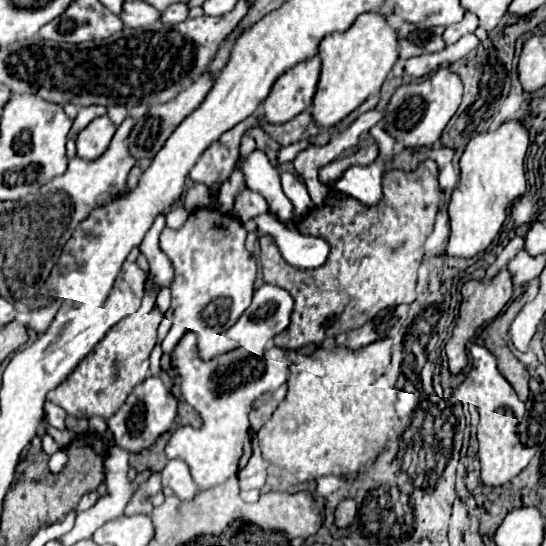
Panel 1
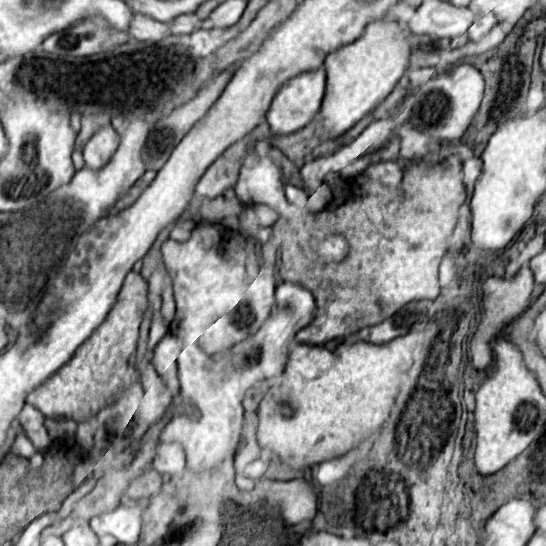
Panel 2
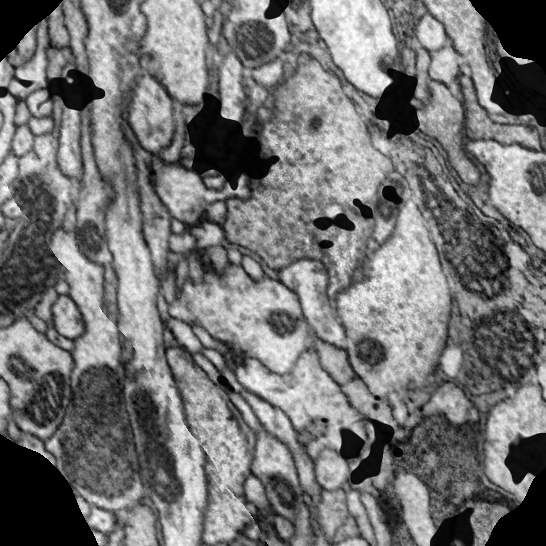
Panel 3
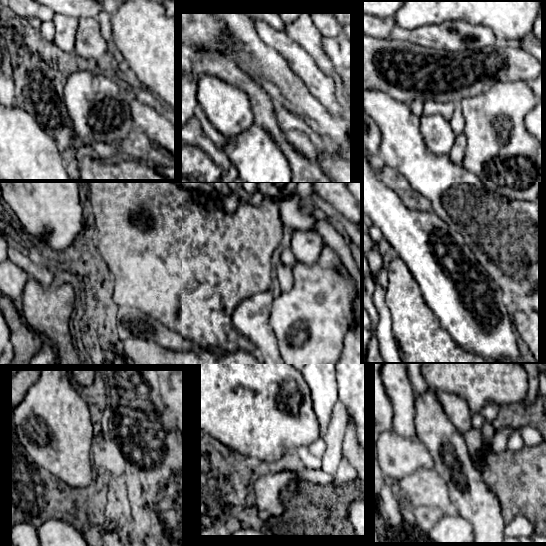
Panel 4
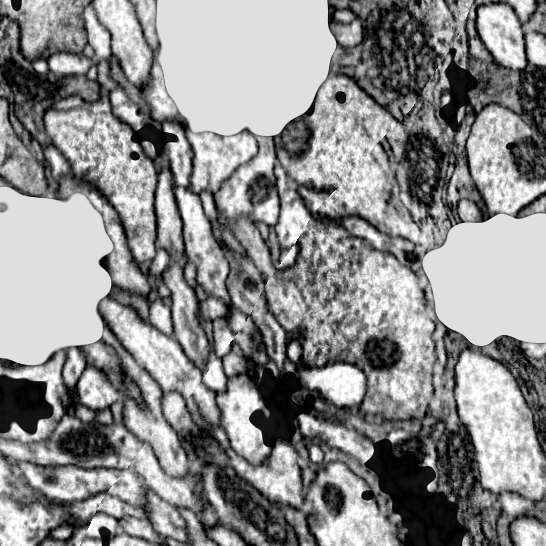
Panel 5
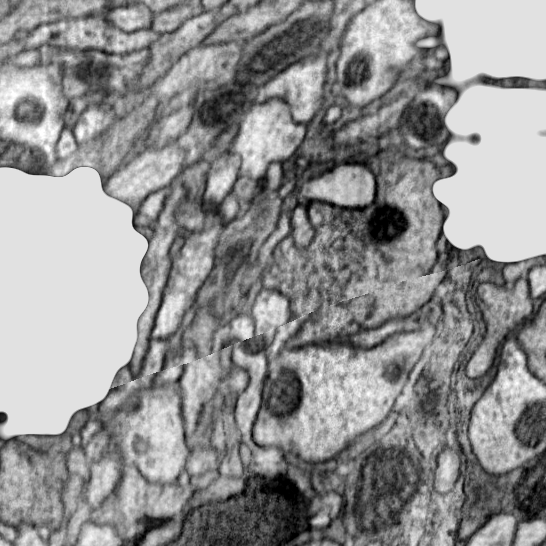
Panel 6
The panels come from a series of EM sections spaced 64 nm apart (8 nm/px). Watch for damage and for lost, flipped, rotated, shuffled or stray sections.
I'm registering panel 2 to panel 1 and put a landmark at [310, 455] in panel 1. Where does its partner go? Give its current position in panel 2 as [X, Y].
[305, 443]

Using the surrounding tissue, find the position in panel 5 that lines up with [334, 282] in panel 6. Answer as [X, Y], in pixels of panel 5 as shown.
[336, 288]

